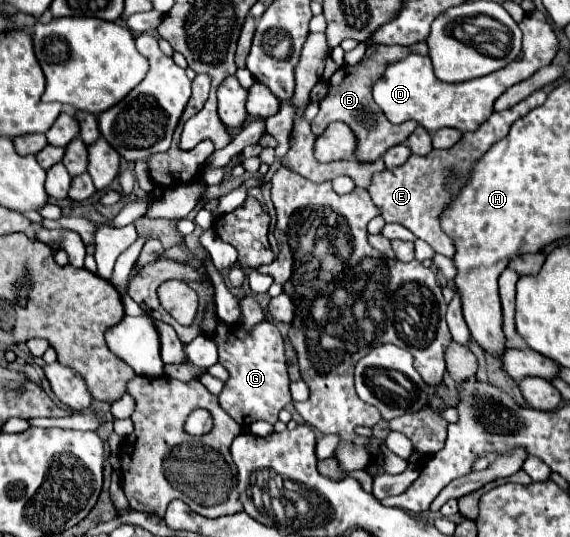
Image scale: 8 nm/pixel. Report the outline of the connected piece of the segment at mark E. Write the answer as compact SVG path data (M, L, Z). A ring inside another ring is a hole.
M537 89L535 93L531 93L527 99L523 99L515 107L501 111L501 113L493 113L477 131L463 133L459 143L455 143L453 147L433 149L429 155L411 155L403 165L375 173L371 177L371 185L367 191L373 199L373 203L379 207L383 219L387 223L401 223L415 237L429 243L435 253L451 257L455 253L455 247L453 247L451 239L439 227L439 215L441 215L443 207L451 201L451 197L459 191L459 187L463 187L467 183L467 177L471 173L475 159L481 159L483 153L493 143L503 139L515 119L523 117L527 111L531 111L533 107L539 107L543 103L545 103L545 91Z

